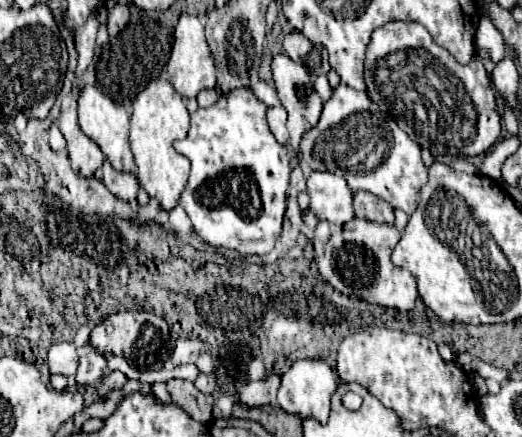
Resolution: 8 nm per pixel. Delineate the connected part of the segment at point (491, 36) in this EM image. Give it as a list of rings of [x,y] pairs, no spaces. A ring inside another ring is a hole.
[[[482,16],[480,24],[478,24],[476,44],[478,44],[478,56],[486,68],[488,80],[492,84],[492,70],[506,56],[506,44],[504,44],[500,30],[486,16]]]

